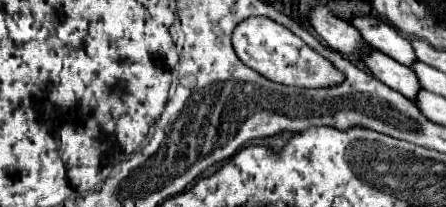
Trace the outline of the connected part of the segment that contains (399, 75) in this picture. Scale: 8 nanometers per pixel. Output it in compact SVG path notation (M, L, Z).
M372 49L370 53L362 55L360 61L370 69L370 73L380 79L384 85L392 87L394 91L400 91L404 97L412 99L420 91L420 83L416 81L410 67L400 65L398 61L390 59L388 55Z

